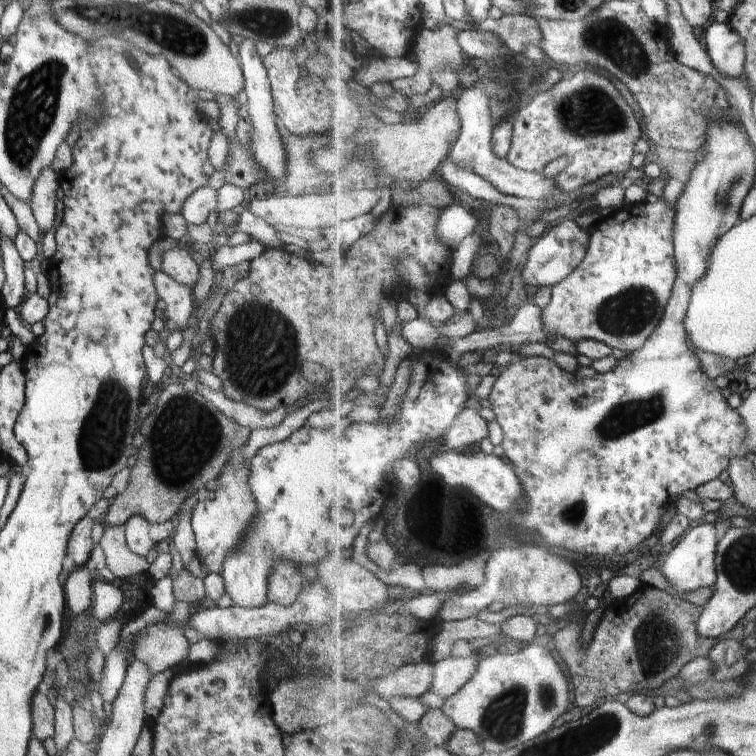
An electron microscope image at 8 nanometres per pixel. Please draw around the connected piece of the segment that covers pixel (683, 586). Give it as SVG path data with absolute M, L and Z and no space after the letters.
M706 519L696 527L692 526L682 535L682 540L669 551L667 561L660 567L674 592L682 595L686 592L694 592L698 588L708 586L716 588L716 582L718 582L717 552L720 541L716 526L711 519Z

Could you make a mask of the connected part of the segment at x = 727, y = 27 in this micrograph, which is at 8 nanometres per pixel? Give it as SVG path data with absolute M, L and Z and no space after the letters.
M714 21L708 28L706 40L714 66L718 66L722 74L740 80L744 72L746 73L748 62L744 38L732 28L729 22Z

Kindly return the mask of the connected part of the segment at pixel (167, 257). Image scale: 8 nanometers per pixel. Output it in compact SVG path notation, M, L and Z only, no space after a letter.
M179 247L162 254L161 271L182 286L188 286L190 290L194 290L200 277L198 264L192 259L190 252Z

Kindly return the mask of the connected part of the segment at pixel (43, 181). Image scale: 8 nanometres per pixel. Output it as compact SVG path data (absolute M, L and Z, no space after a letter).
M46 167L40 172L40 176L34 182L32 188L32 200L29 207L40 228L40 234L48 233L53 227L56 216L56 190L60 186L60 174L52 167Z

